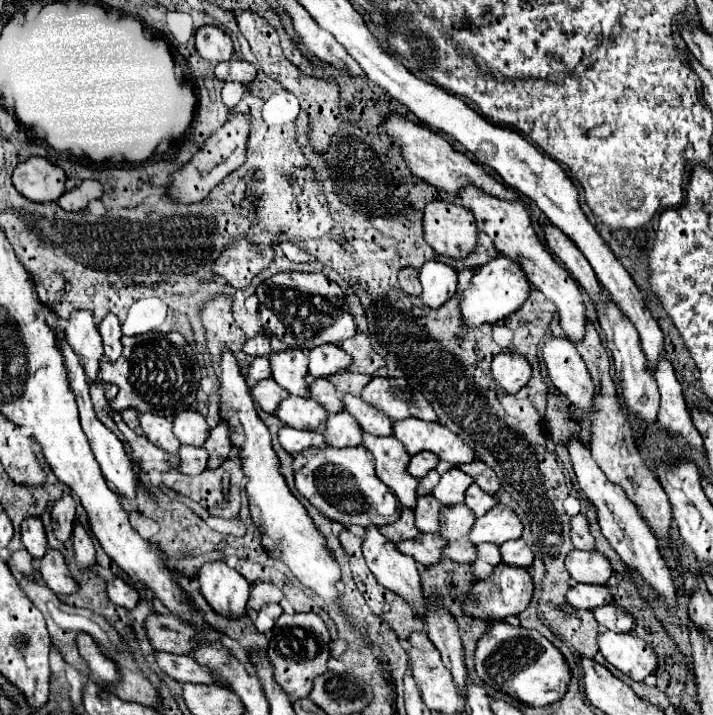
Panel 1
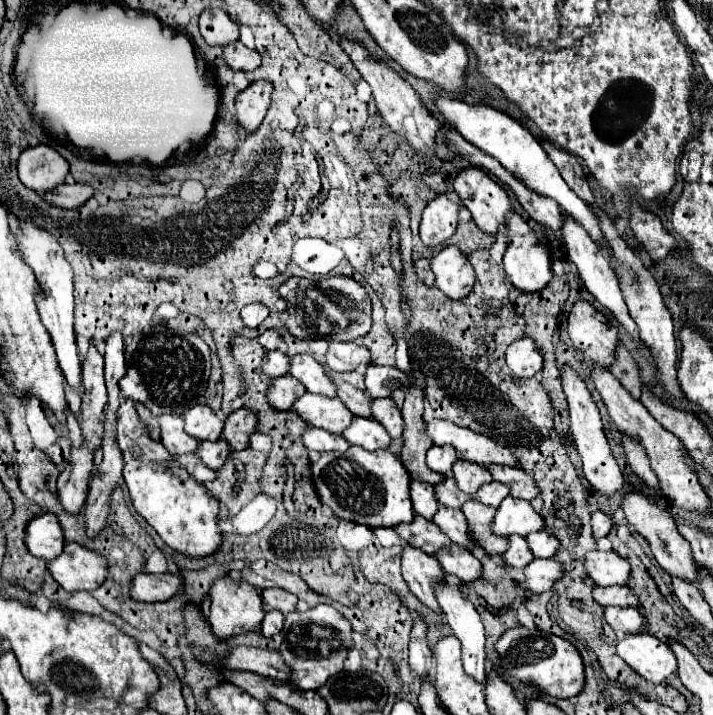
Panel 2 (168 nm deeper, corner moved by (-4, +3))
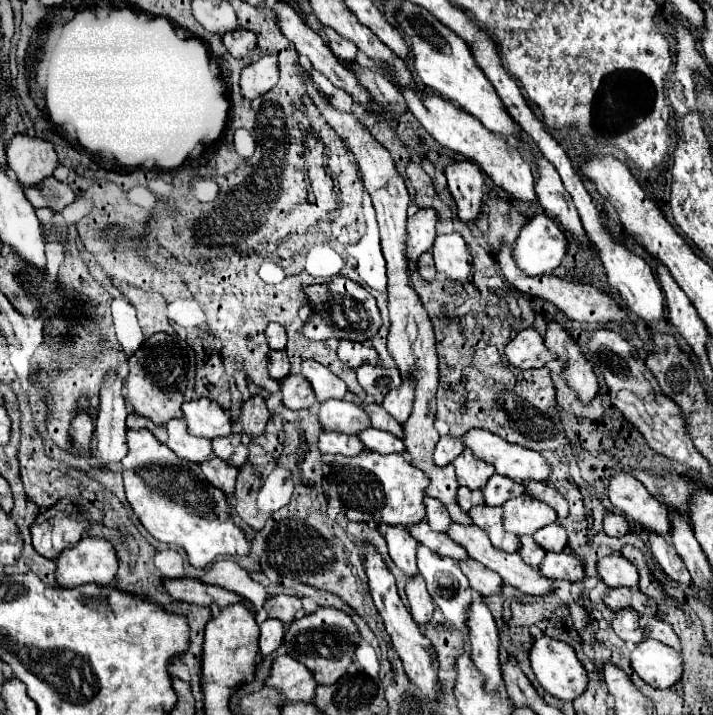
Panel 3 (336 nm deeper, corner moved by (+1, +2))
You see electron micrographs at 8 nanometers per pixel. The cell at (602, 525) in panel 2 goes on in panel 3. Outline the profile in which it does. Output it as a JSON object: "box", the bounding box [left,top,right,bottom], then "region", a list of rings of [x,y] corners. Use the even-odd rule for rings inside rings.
{"box":[603,513,629,537],"region":[[[607,513],[603,519],[603,529],[611,537],[621,537],[621,535],[629,533],[629,523],[625,517],[621,517],[617,513]]]}

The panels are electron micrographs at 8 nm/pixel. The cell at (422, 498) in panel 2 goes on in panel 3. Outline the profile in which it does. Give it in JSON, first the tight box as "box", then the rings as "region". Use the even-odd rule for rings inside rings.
{"box":[425,497,451,533],"region":[[[425,497],[425,511],[427,511],[427,523],[431,525],[433,531],[443,531],[445,533],[449,529],[451,517],[449,517],[445,505],[439,499]]]}

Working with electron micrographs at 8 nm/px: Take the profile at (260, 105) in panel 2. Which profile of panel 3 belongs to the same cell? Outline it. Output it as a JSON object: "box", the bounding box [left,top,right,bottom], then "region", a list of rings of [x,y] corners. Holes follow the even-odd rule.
{"box":[241,55,279,99],"region":[[[265,55],[241,71],[241,95],[245,99],[263,97],[279,79],[277,59],[273,55]]]}

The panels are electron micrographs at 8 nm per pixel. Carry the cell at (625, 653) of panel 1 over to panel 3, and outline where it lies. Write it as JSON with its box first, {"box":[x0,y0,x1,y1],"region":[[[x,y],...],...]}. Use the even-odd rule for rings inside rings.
{"box":[631,639,683,689],"region":[[[643,639],[635,645],[631,651],[631,667],[655,689],[671,687],[683,673],[681,655],[655,639]]]}

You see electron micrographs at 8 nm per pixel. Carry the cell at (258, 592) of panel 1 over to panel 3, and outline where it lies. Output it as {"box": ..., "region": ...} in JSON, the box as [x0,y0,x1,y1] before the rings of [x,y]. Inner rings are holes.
{"box":[263,595,301,623],"region":[[[273,595],[265,601],[263,607],[269,617],[281,619],[283,623],[291,623],[301,609],[301,599],[295,595]]]}

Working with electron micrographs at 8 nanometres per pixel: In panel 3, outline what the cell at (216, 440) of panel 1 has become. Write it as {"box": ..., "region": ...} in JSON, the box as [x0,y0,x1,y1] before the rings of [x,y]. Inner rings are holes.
{"box":[235,395,269,437],"region":[[[255,395],[241,405],[241,413],[235,421],[235,431],[245,433],[249,437],[259,437],[265,431],[267,419],[269,411],[265,407],[265,399],[261,395]]]}

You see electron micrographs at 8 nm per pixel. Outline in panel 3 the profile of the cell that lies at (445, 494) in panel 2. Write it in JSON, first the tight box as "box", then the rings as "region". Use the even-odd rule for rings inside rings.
{"box":[457,487,483,511],"region":[[[459,487],[459,491],[457,491],[457,505],[459,505],[463,511],[471,509],[471,507],[477,505],[477,503],[483,503],[483,493],[481,493],[481,491],[471,491],[471,489],[467,489],[467,487]]]}

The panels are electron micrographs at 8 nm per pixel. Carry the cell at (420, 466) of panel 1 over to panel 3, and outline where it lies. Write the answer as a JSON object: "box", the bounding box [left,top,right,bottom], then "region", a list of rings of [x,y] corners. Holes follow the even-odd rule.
{"box":[433,435,463,467],"region":[[[445,435],[445,437],[441,437],[439,443],[437,443],[435,453],[433,453],[433,459],[435,459],[435,463],[437,463],[439,467],[445,467],[445,465],[449,465],[461,451],[463,451],[461,441],[457,441],[457,439],[451,437],[451,435]]]}

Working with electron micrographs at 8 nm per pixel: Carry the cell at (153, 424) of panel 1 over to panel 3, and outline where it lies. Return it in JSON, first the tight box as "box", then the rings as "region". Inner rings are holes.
{"box":[165,419,213,463],"region":[[[171,419],[171,421],[167,421],[165,429],[169,433],[169,439],[167,439],[165,445],[171,451],[175,451],[177,457],[183,457],[183,459],[193,461],[193,463],[201,463],[201,461],[213,457],[211,441],[189,435],[187,433],[187,425],[185,425],[183,419]]]}

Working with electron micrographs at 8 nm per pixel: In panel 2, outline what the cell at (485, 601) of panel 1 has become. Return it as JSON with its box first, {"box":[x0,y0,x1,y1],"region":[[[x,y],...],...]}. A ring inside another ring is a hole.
{"box":[520,558,562,596],"region":[[[536,558],[524,568],[524,582],[520,582],[522,588],[526,588],[528,596],[536,596],[542,592],[548,592],[556,580],[562,578],[562,564],[556,558]]]}

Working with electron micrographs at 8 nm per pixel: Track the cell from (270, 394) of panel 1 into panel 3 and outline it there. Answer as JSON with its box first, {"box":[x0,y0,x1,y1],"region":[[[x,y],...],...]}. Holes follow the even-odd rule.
{"box":[281,375,317,411],"region":[[[287,375],[281,381],[281,395],[283,395],[283,405],[293,411],[309,409],[311,405],[317,403],[311,385],[301,375]]]}

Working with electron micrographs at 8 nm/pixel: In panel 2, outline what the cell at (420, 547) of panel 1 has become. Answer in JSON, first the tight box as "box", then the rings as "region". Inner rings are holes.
{"box":[436,544,482,582],"region":[[[452,544],[452,548],[446,548],[444,552],[438,552],[436,558],[440,560],[446,574],[458,576],[462,582],[472,582],[482,576],[480,560],[470,550],[458,548],[456,544]]]}

